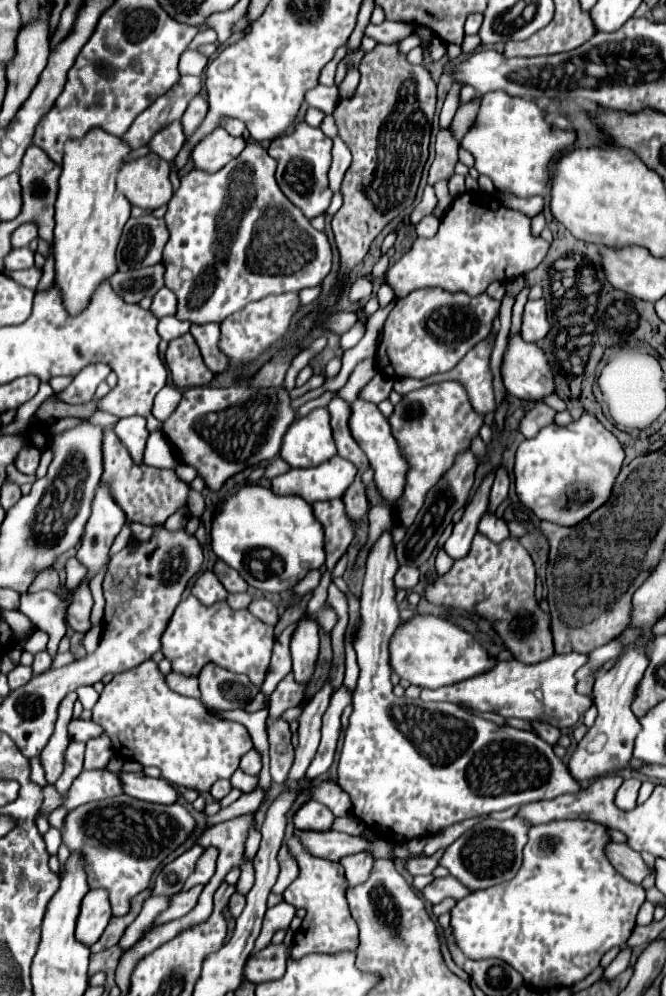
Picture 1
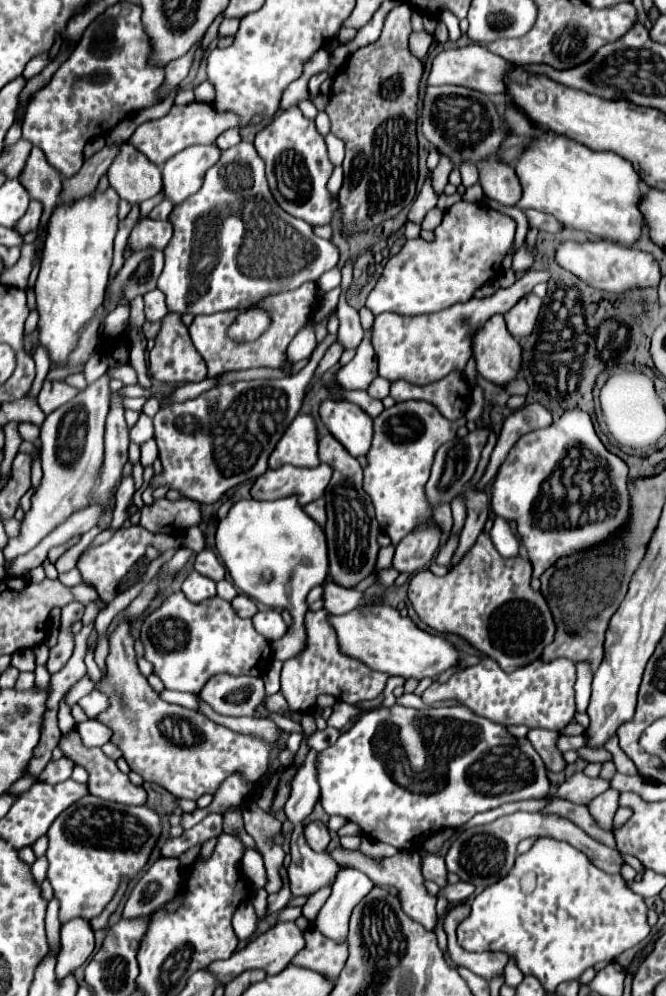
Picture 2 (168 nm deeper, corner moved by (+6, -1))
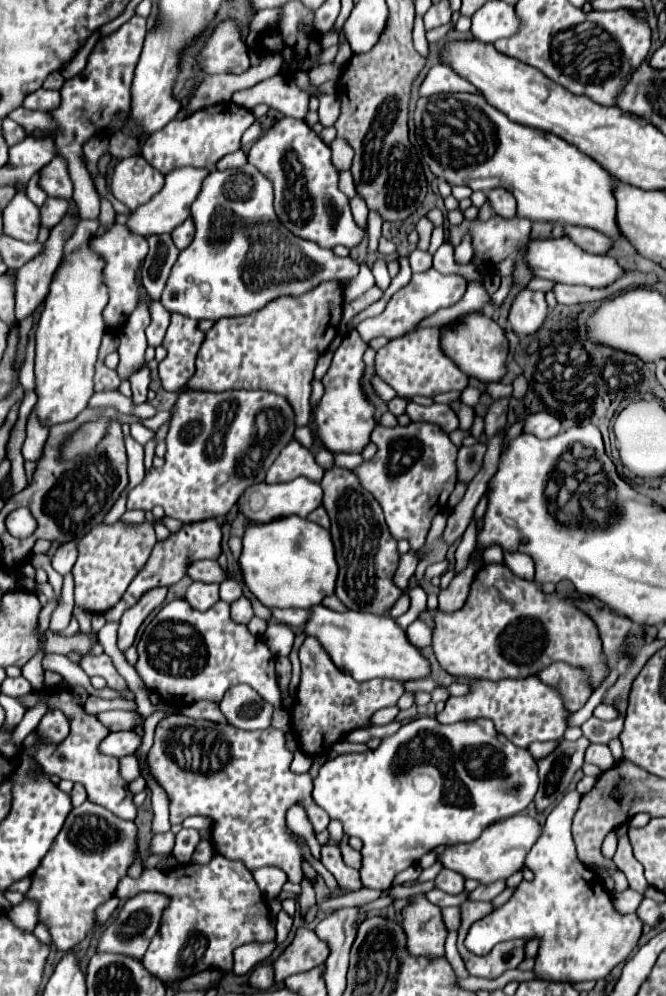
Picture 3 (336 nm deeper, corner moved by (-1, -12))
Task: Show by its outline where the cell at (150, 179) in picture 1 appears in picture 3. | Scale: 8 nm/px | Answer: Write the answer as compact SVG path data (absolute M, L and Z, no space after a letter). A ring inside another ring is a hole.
M143 157L121 159L111 177L111 191L115 199L131 211L145 205L155 193L161 191L165 177L155 171Z

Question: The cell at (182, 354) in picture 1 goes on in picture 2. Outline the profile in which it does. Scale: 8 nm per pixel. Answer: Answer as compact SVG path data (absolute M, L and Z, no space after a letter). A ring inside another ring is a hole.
M166 314L160 334L156 336L156 344L150 350L150 374L154 380L166 382L166 384L188 384L188 382L200 382L206 378L206 364L202 356L196 352L188 328L182 324L180 314Z

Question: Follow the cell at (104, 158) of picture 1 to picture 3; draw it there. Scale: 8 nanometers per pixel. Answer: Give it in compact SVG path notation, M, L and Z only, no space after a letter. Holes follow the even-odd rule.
M85 243L63 261L51 281L35 331L35 393L39 399L33 411L43 427L73 421L95 393L93 375L105 333L101 313L109 301L109 291L103 283L103 267L105 263L91 251L91 243Z

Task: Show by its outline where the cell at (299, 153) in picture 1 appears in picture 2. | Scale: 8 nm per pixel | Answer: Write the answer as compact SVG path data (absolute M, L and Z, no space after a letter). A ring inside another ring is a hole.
M296 106L288 108L256 134L254 146L266 162L266 178L276 202L288 214L302 218L312 226L328 224L332 212L338 208L338 202L334 202L326 190L326 182L334 166L328 160L324 136L318 134L314 122L306 120Z

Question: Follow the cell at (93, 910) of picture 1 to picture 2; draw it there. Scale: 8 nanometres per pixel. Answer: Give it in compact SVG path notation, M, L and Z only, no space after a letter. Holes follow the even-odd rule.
M74 918L66 924L62 924L62 948L58 954L58 964L56 972L60 980L74 972L80 964L86 962L86 958L94 950L94 930L88 920L84 918Z

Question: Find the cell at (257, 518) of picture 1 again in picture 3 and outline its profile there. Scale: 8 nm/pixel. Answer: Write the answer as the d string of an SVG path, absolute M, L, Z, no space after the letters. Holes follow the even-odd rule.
M297 515L247 527L239 565L249 591L269 609L311 609L313 605L319 605L327 595L335 593L339 571L329 531Z

